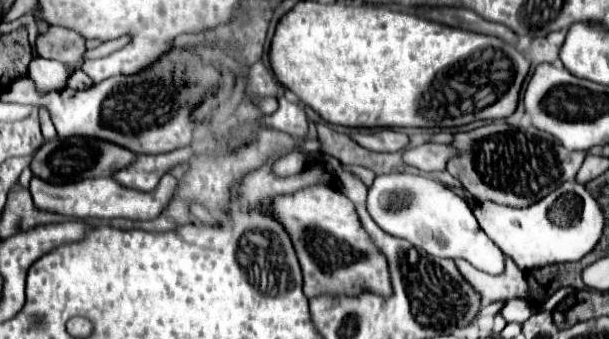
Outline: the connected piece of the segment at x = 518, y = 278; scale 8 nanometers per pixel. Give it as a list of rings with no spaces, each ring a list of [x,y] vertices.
[[[504,257],[504,261],[506,261],[506,267],[504,267],[504,273],[500,275],[482,273],[474,269],[468,261],[454,261],[462,277],[466,277],[470,287],[474,287],[474,291],[480,295],[481,307],[496,301],[528,297],[526,274],[518,267],[514,267],[514,261],[510,261],[510,257]]]

